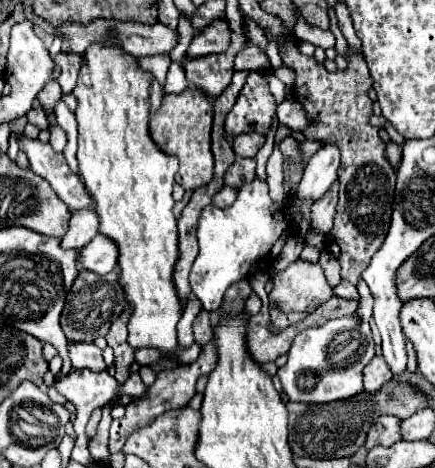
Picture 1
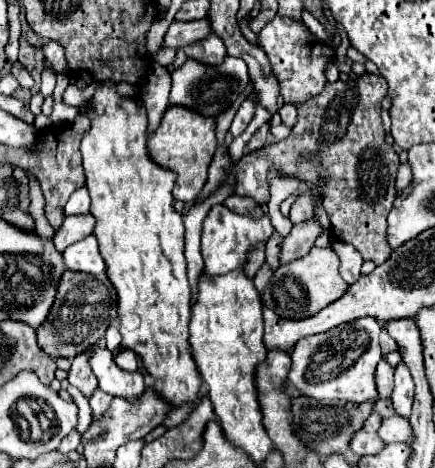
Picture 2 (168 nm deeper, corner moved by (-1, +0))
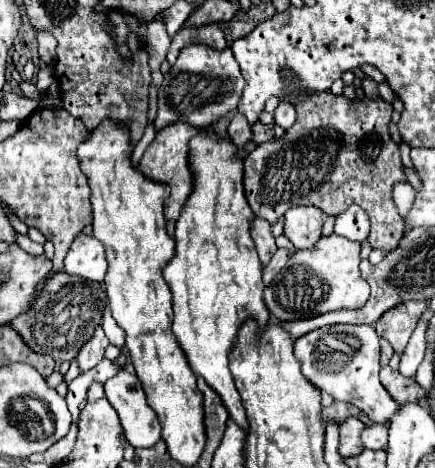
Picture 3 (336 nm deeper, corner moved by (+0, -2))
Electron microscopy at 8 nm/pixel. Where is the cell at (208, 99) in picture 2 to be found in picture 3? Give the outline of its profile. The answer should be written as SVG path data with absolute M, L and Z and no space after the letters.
M189 45L179 53L179 59L171 67L171 73L165 77L159 89L159 111L155 117L155 129L163 129L175 121L185 121L193 127L207 129L215 121L237 109L243 85L245 79L229 47L225 47L223 51L215 51L205 45Z

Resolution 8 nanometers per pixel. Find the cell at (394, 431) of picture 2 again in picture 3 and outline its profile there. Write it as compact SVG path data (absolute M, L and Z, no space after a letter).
M375 423L363 431L361 441L367 449L385 449L387 447L387 431L389 431L387 423Z

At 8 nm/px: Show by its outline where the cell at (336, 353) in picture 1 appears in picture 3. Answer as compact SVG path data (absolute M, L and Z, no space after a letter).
M335 325L315 329L295 341L295 357L299 359L301 371L309 379L309 383L313 383L319 391L329 393L335 401L345 401L359 407L375 423L389 423L391 415L399 409L399 405L391 399L391 395L379 381L379 335L371 325Z

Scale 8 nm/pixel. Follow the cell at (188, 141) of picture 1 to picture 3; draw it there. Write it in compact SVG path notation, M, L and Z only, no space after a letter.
M175 121L173 125L167 125L161 131L157 131L153 143L147 147L147 151L141 157L139 169L143 171L143 175L147 175L153 181L171 185L171 195L165 201L165 217L171 219L171 221L179 219L179 215L185 207L185 201L193 191L193 171L189 169L191 167L191 163L189 163L189 139L195 137L197 133L201 133L201 131L203 129L191 127L189 123Z

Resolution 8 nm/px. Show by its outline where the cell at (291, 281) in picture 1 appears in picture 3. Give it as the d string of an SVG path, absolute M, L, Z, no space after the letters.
M337 235L321 237L311 251L297 251L287 267L263 291L263 301L279 321L309 319L335 309L359 309L369 299L369 285L359 273L361 245Z

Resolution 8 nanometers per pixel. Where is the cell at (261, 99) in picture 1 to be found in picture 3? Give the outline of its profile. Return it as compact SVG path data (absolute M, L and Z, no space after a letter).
M235 113L227 131L229 131L229 137L235 145L245 145L251 139L251 127L249 127L245 115L241 115L241 113Z

